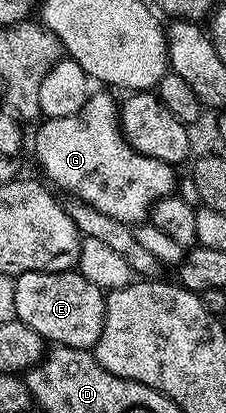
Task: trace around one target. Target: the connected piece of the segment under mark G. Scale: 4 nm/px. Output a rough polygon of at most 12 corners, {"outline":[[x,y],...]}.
{"outline":[[92,93],[39,123],[52,187],[113,221],[146,223],[176,167],[127,142],[121,106]]}

